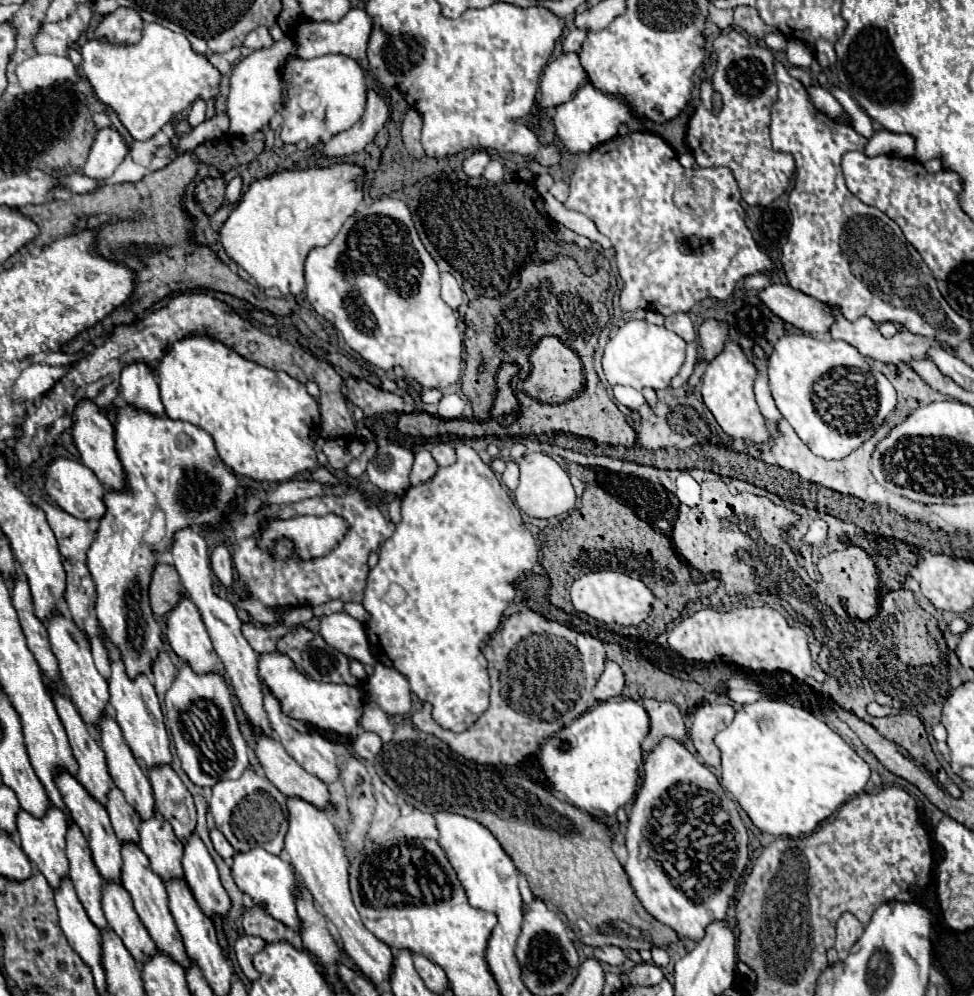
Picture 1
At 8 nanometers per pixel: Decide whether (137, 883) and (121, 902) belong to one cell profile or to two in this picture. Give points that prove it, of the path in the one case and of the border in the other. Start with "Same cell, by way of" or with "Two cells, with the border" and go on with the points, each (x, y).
Two cells, with the border (121, 883), (125, 890), (129, 892), (135, 912), (139, 915), (143, 926), (149, 932), (153, 942), (157, 945), (157, 949)

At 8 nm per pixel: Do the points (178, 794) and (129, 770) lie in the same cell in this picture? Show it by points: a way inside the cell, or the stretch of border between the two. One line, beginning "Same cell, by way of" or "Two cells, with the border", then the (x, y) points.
Two cells, with the border (144, 767), (144, 771), (147, 773), (147, 778), (149, 778), (153, 789), (153, 796), (155, 799), (155, 810)

